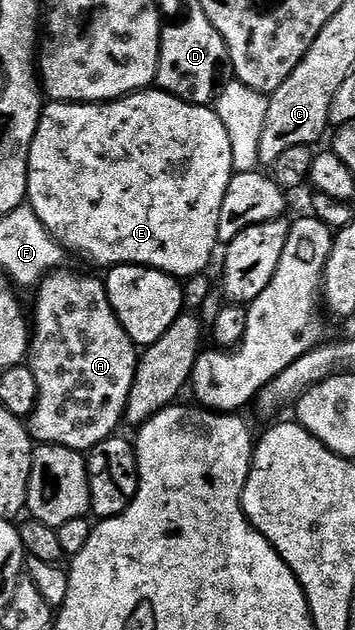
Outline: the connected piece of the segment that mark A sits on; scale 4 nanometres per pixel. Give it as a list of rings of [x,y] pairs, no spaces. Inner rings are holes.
[[[56,270],[48,272],[39,282],[35,296],[35,320],[33,316],[33,331],[29,336],[29,367],[33,370],[33,378],[37,382],[37,398],[35,399],[35,409],[31,411],[29,417],[29,431],[39,444],[56,444],[72,448],[74,452],[86,453],[93,446],[97,446],[105,438],[116,435],[115,428],[124,419],[127,410],[127,399],[131,393],[131,387],[135,381],[135,369],[139,366],[140,353],[137,345],[131,341],[129,334],[121,326],[117,314],[111,309],[111,303],[107,297],[107,285],[102,279],[95,276],[82,276],[79,272],[63,272]]]

